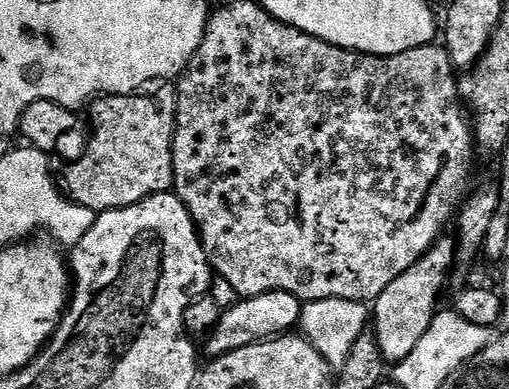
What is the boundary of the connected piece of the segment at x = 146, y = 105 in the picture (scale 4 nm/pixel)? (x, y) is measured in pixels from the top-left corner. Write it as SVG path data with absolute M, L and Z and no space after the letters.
M175 94L142 96L146 95L97 98L88 109L90 125L94 128L90 142L60 177L61 184L62 181L66 184L65 196L93 209L95 214L135 205L173 186L174 114L178 111Z

